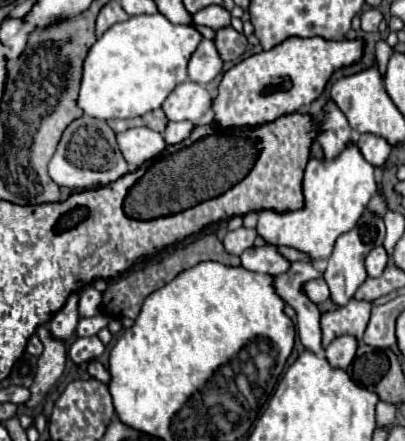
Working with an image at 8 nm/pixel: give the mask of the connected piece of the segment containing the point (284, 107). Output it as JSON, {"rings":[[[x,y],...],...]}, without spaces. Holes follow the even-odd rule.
{"rings":[[[287,38],[279,46],[253,54],[241,60],[237,66],[223,74],[219,84],[219,94],[213,100],[213,124],[219,128],[245,128],[245,126],[263,126],[285,114],[299,112],[305,104],[309,106],[325,88],[327,80],[341,66],[349,66],[361,58],[363,42],[361,40],[323,40],[323,38]],[[283,78],[291,80],[287,92],[273,92],[263,96],[263,88],[275,84],[279,86]]]}

